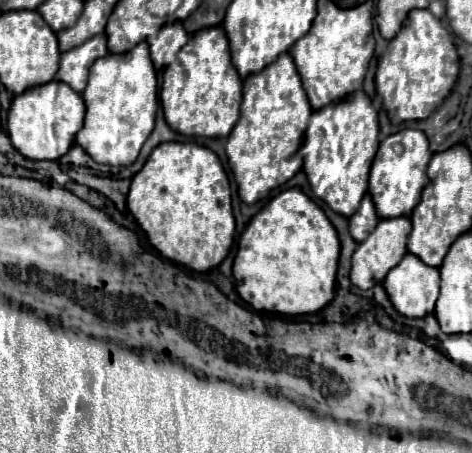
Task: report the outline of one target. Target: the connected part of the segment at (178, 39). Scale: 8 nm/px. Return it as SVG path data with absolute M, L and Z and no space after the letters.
M179 21L171 23L171 25L163 25L163 29L155 37L149 37L147 43L149 43L151 61L153 61L155 69L163 69L171 61L175 61L179 49L187 43L187 39L189 39L189 35Z

